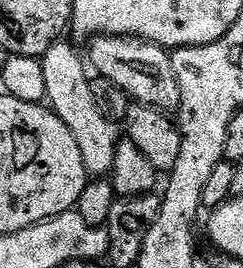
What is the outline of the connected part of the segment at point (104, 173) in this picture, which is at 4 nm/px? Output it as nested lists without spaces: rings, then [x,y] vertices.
[[[65,43],[53,44],[41,60],[43,78],[47,82],[47,104],[63,122],[63,126],[71,130],[71,138],[75,138],[79,154],[83,154],[86,173],[93,178],[105,178],[113,171],[119,128],[103,118],[103,110],[99,110],[99,105],[95,103],[93,80],[86,57],[82,53],[80,56],[71,45]]]

